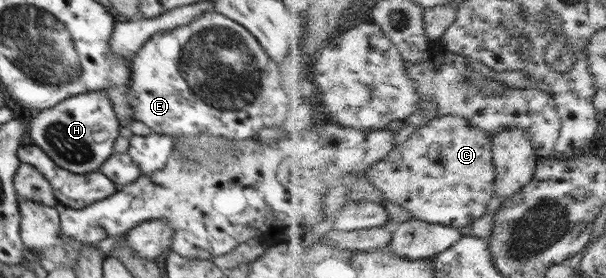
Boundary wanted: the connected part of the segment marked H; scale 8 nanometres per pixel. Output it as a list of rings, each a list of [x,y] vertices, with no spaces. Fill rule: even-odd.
[[[89,91],[69,97],[54,108],[28,115],[29,137],[57,165],[73,174],[85,175],[98,172],[101,164],[115,152],[113,145],[119,137],[120,123],[114,115],[107,91]]]

